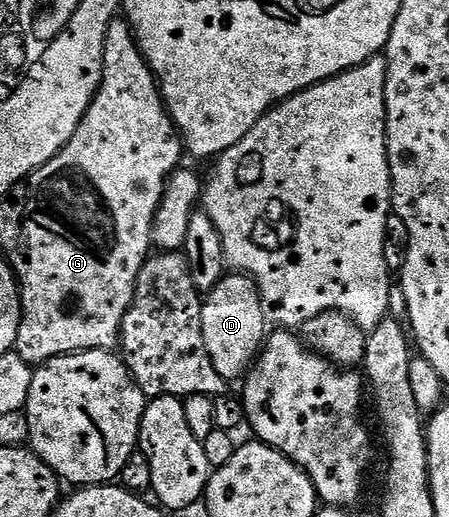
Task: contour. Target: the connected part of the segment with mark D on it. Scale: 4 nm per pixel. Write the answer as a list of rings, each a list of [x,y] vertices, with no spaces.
[[[227,274],[212,292],[206,293],[203,305],[203,333],[217,374],[228,382],[239,382],[259,358],[269,335],[269,312],[259,292],[259,285],[246,274]]]

